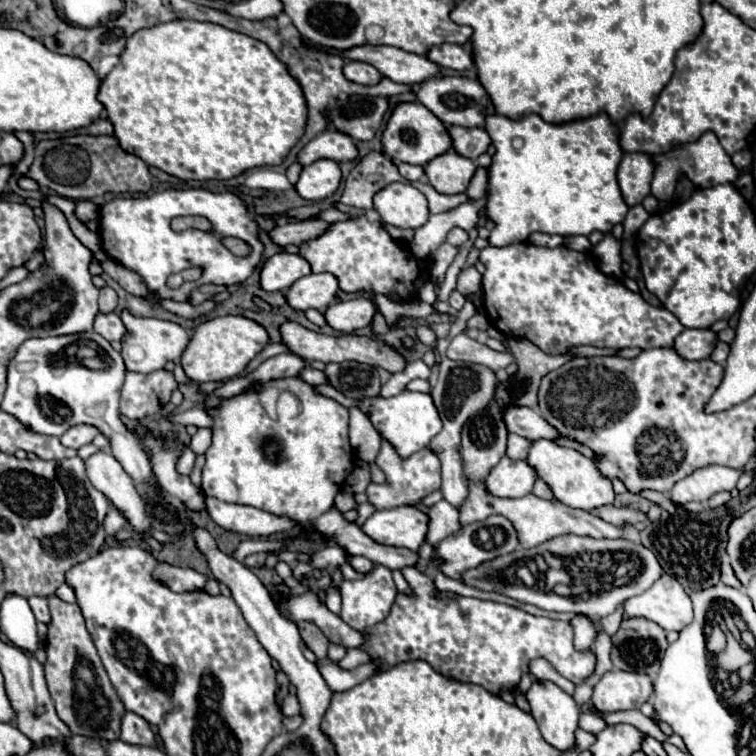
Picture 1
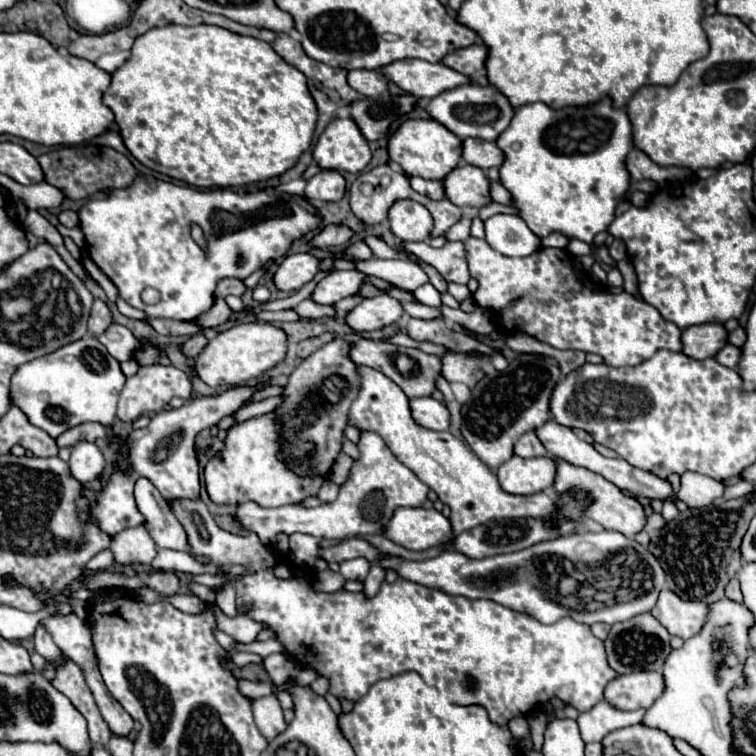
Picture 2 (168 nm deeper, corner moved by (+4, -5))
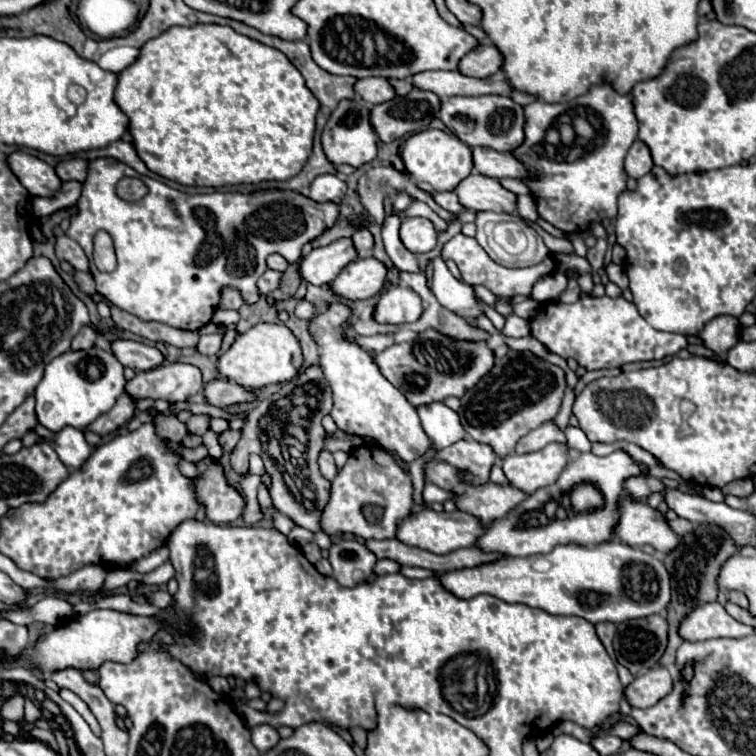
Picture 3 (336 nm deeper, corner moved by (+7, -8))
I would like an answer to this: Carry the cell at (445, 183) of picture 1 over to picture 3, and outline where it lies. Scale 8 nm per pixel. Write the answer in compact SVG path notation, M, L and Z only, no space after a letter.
M472 173L458 187L456 195L460 203L470 211L494 211L516 213L516 195L500 185L498 179Z

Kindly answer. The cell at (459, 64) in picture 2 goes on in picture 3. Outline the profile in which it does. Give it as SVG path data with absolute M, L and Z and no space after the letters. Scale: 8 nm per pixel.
M478 45L474 51L466 53L460 59L458 71L468 77L480 77L486 79L502 69L502 53L494 45Z

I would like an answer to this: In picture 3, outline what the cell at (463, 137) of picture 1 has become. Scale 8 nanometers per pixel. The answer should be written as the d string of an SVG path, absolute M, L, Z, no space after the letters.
M474 147L474 167L486 177L494 179L506 179L506 177L516 177L516 179L528 179L530 173L528 169L512 155L512 153L502 153L494 151L488 147Z

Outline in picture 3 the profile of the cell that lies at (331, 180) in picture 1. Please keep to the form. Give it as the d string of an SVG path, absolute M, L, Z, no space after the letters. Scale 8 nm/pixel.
M318 175L314 179L314 183L310 185L310 199L318 201L318 203L326 203L326 201L338 201L346 195L346 183L338 177L338 175Z

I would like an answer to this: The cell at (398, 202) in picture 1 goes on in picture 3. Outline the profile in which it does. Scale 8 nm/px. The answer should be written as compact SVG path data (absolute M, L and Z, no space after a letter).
M406 217L406 223L402 223L402 243L408 251L420 255L428 253L436 247L436 229L430 219L422 217Z

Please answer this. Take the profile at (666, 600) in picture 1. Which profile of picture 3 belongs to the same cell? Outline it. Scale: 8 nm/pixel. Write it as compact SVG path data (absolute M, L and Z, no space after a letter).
M712 601L692 611L678 631L686 641L706 641L716 637L746 637L754 633L754 627L736 621L718 601Z

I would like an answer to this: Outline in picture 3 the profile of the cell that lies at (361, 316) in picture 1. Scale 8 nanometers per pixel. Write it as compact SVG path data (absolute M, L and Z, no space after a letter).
M397 287L380 294L380 301L374 309L378 323L412 323L422 315L422 299L410 287Z

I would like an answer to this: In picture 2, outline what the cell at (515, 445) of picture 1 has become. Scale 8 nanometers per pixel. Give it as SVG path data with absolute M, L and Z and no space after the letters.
M525 432L513 446L513 452L521 458L537 458L537 456L547 456L549 452L543 448L535 432Z

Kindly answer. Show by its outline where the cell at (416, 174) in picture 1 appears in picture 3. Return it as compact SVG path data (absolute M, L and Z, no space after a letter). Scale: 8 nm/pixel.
M452 191L452 193L432 193L432 197L434 197L434 201L440 205L440 207L444 207L444 209L448 209L450 213L462 213L462 211L466 211L466 207L464 205L460 205L460 201L458 201L458 195Z

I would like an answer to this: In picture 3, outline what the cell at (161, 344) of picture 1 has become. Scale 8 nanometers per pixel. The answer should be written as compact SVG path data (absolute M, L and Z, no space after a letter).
M212 333L212 335L200 335L200 343L198 343L198 351L208 355L208 357L214 357L218 351L220 351L220 345L222 345L222 339L224 339L224 333Z

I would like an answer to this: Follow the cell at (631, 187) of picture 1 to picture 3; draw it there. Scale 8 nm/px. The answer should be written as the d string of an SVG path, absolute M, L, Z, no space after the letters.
M636 139L636 141L632 143L632 147L628 149L626 159L624 159L624 169L626 169L626 173L628 173L630 177L634 177L634 179L640 179L640 177L646 175L652 167L654 167L654 163L652 163L652 157L650 157L648 145L646 145L644 141Z

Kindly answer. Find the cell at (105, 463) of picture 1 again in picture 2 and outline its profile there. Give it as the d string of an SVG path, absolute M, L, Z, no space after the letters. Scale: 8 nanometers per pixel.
M81 442L71 448L69 468L71 468L73 478L77 478L79 482L83 482L83 484L93 482L93 480L101 478L105 472L105 458L95 444Z

